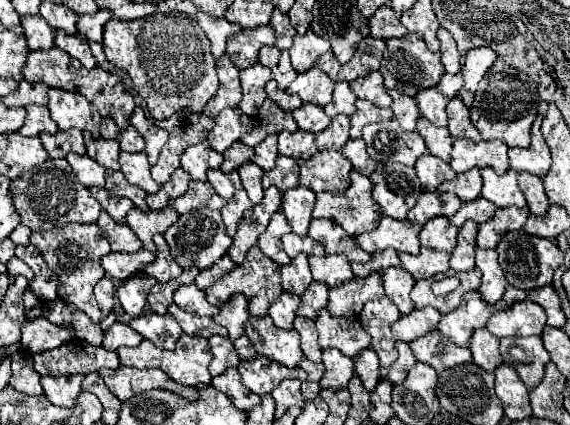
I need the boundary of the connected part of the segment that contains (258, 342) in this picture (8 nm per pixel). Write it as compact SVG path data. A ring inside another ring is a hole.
M248 314L248 316L250 318L248 318L244 330L246 330L246 336L250 338L256 354L258 356L266 356L266 358L270 358L274 362L280 362L286 368L296 368L298 362L304 358L302 356L302 350L300 350L300 342L298 342L298 332L294 332L294 330L278 330L270 322L270 316L268 314L264 318L254 318L252 314Z

